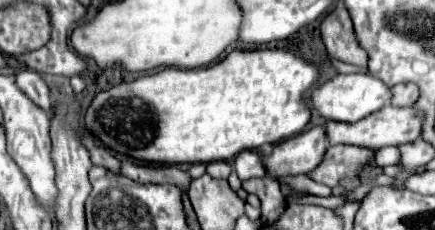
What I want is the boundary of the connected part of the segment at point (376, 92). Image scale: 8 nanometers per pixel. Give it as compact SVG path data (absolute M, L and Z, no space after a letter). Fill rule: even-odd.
M352 73L352 75L334 75L320 87L316 87L310 95L314 109L326 119L326 121L344 121L344 123L354 123L364 119L366 115L382 109L388 99L390 99L390 89L378 81L372 75L362 75L362 73Z

